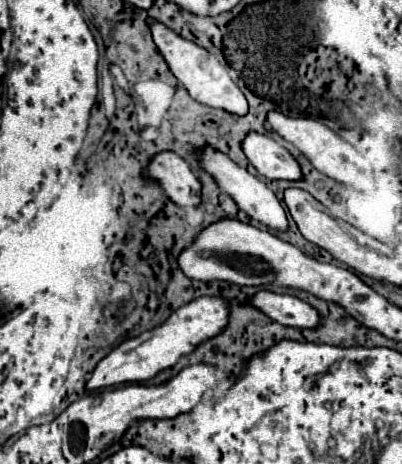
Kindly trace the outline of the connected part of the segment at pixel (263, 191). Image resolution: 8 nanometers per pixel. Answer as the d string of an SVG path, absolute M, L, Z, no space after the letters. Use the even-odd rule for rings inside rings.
M210 151L210 155L202 155L202 163L204 171L208 171L220 185L220 189L224 193L228 193L236 205L246 211L254 221L270 227L270 229L276 229L276 231L288 231L288 215L282 207L282 203L276 199L276 195L254 175L250 175L244 167L238 167L236 163L232 163L230 159L226 159L226 155L218 153L218 151Z

